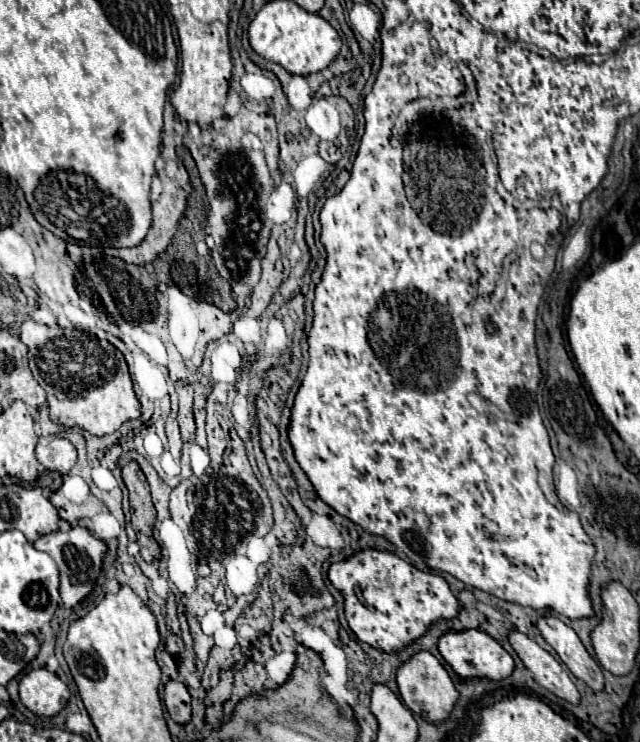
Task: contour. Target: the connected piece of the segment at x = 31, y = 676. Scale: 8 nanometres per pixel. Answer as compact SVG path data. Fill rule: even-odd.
M32 669L20 677L20 701L36 715L52 717L66 707L70 689L48 669Z

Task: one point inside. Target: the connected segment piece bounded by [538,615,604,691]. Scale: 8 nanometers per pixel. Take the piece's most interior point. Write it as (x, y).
(563, 639)

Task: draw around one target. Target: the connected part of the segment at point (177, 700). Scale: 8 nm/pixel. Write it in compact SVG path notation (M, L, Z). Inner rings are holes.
M168 679L164 685L164 703L176 723L184 725L190 721L190 693L182 681Z

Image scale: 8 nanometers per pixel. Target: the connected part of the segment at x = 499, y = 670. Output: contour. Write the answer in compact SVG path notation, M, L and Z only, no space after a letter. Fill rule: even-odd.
M450 629L438 639L438 649L442 657L446 659L446 663L464 679L470 679L470 677L504 679L514 669L514 659L510 657L510 653L498 641L494 641L488 633L482 633L478 629L464 629L464 631Z

